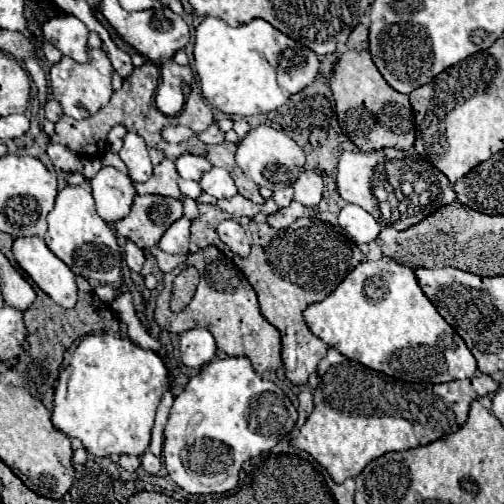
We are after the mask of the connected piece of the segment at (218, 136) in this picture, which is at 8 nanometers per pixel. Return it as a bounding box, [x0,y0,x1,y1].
[197,123,225,143]

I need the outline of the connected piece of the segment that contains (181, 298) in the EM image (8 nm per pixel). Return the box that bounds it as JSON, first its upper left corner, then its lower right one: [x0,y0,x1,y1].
[173,269,199,311]

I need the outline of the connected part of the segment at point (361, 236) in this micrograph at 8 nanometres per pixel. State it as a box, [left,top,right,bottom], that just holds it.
[339,205,381,243]

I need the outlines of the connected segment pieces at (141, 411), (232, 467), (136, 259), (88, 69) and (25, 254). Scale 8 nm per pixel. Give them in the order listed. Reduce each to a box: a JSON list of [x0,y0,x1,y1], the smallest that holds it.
[[51,333,169,457],[165,357,297,493],[125,241,145,273],[49,49,115,121],[13,237,77,309]]

